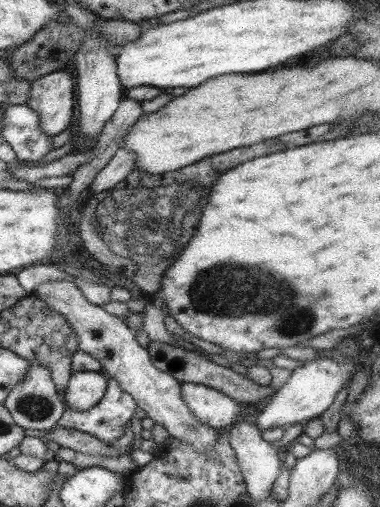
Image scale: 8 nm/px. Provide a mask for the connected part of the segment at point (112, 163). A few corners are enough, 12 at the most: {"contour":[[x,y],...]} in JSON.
{"contour":[[121,145],[95,176],[97,193],[121,183],[136,157]]}

